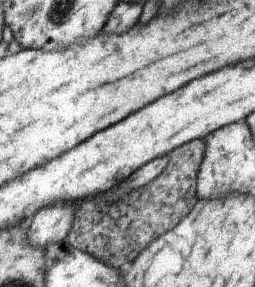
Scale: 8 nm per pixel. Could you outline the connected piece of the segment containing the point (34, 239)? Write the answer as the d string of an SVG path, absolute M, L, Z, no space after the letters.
M55 203L41 209L28 223L25 238L30 245L46 248L63 242L73 226L77 204Z

